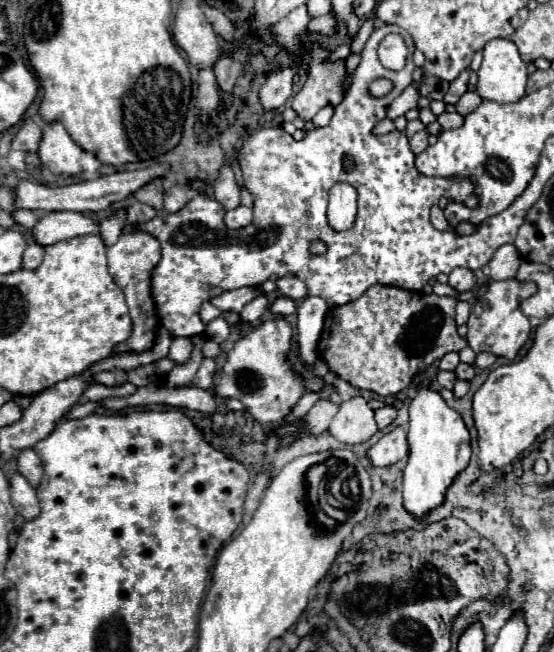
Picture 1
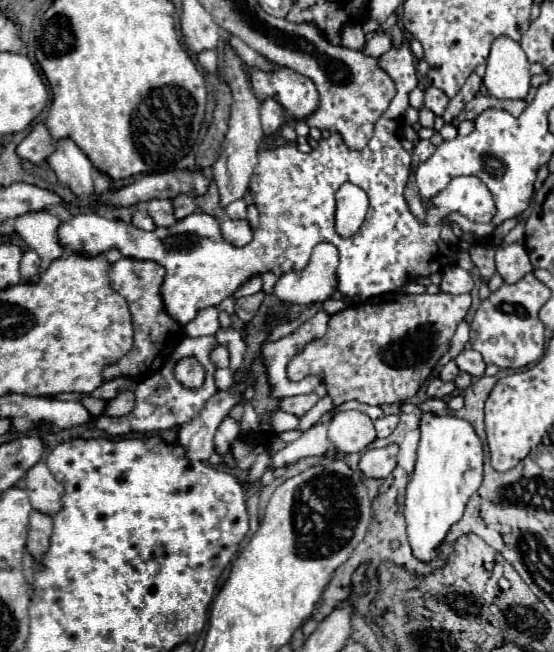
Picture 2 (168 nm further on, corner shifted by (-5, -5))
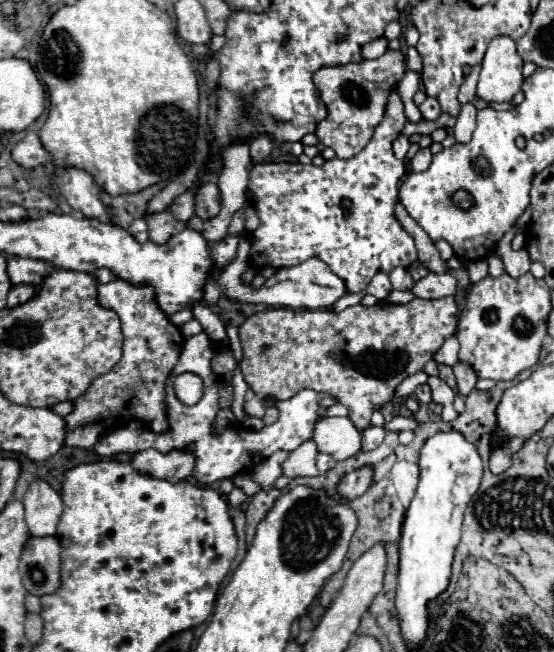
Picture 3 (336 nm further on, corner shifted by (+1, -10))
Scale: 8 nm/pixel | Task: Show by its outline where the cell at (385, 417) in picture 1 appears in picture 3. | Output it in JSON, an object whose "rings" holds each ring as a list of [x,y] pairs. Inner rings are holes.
{"rings":[[[369,426],[367,430],[363,430],[363,450],[375,450],[383,438],[385,438],[387,430],[381,426]]]}

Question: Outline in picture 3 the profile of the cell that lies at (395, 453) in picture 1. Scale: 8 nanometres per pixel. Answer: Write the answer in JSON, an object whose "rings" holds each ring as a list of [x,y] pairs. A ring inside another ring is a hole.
{"rings":[[[367,464],[367,466],[361,466],[343,476],[343,480],[339,484],[339,494],[345,500],[353,500],[353,498],[365,494],[371,484],[373,484],[373,466]]]}

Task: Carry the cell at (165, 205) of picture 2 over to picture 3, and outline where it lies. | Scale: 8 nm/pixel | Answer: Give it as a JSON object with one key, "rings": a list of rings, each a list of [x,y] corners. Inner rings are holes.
{"rings":[[[169,210],[157,212],[157,214],[145,214],[145,222],[149,226],[149,240],[155,244],[167,242],[177,226],[177,220],[171,216]]]}

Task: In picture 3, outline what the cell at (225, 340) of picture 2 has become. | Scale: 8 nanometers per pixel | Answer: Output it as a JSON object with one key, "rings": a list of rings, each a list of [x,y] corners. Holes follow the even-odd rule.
{"rings":[[[197,302],[197,304],[193,304],[193,314],[201,322],[203,332],[209,336],[209,340],[215,346],[227,346],[229,344],[229,338],[227,338],[227,332],[225,332],[225,324],[219,320],[217,314],[211,312],[211,308],[207,308],[205,304]]]}

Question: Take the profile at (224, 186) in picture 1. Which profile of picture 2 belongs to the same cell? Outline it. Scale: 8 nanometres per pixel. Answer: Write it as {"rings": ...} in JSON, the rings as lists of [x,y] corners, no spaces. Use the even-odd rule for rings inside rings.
{"rings":[[[243,199],[233,201],[233,203],[225,209],[225,213],[229,215],[229,219],[245,219],[245,215],[247,215],[247,203],[245,203]]]}

